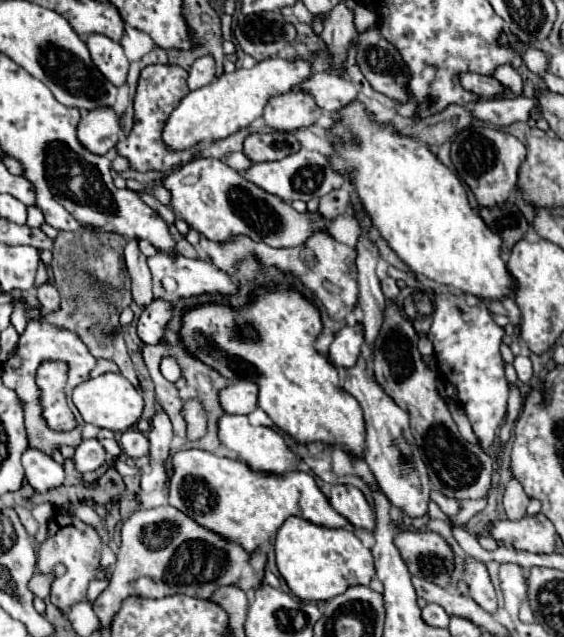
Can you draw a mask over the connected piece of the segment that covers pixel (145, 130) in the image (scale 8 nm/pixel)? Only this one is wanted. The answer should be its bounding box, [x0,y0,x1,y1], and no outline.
[116,66,202,172]

